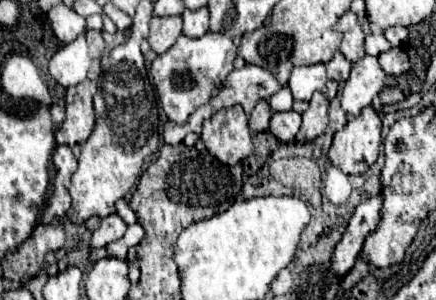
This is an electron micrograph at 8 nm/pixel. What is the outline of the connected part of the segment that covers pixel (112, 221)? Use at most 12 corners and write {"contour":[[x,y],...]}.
{"contour":[[115,214],[103,218],[91,234],[91,250],[105,248],[125,234]]}

